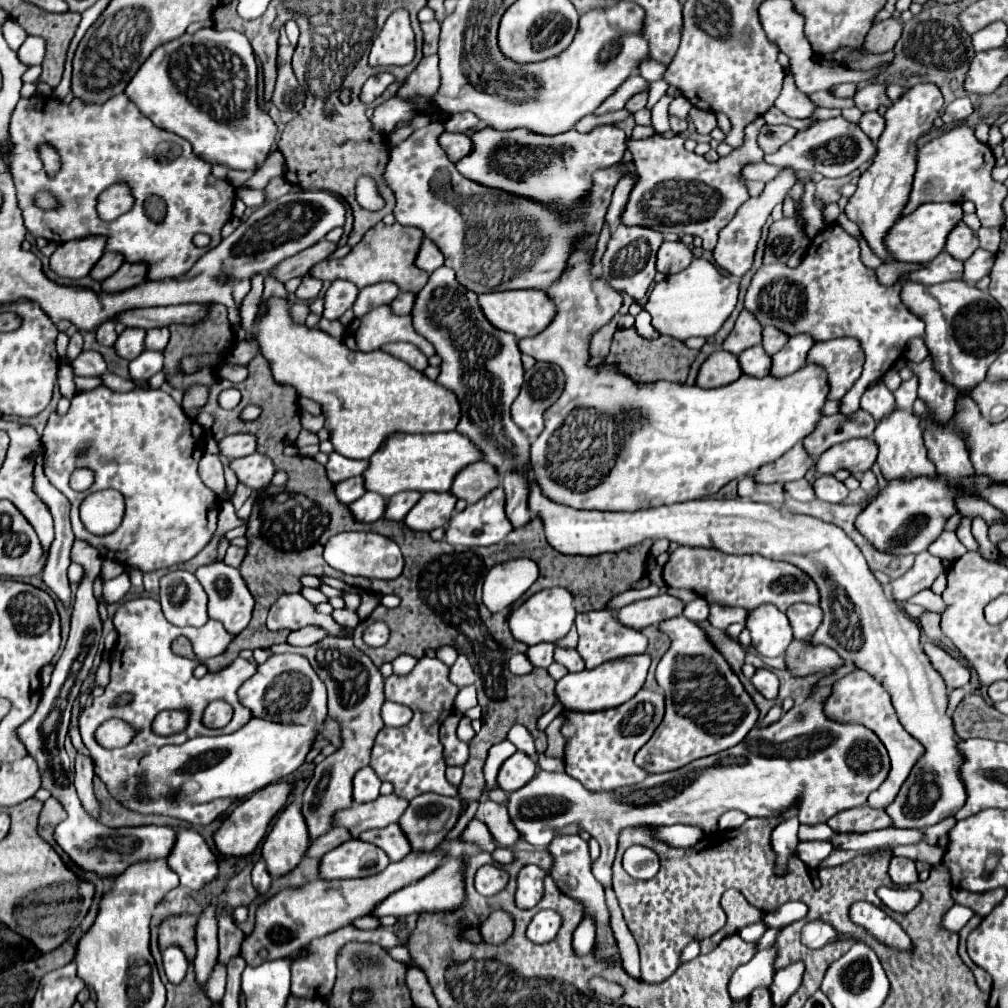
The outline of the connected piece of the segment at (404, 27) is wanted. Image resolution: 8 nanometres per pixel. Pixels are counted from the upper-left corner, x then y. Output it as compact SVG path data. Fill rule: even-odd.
M394 12L378 38L372 44L370 64L372 66L404 66L414 58L414 32L408 20L408 12Z

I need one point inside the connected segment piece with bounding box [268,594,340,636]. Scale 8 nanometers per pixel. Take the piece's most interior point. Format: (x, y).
(292, 611)

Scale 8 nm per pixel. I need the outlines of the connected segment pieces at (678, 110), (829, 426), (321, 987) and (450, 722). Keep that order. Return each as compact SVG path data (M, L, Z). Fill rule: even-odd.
M683 96L675 97L669 106L669 113L679 118L686 118L691 110L691 103Z
M856 410L850 416L844 416L844 414L824 416L824 420L820 420L820 428L816 428L812 436L802 440L802 444L808 448L808 452L812 452L812 456L818 458L834 444L840 444L852 438L872 436L874 428L876 428L874 418L864 410Z
M350 924L350 926L338 928L336 932L330 932L330 934L322 936L322 938L316 938L308 946L302 948L302 950L306 950L306 956L294 960L292 966L290 966L290 972L292 972L292 994L298 996L298 998L308 998L308 1000L328 1000L330 992L332 992L332 986L334 986L334 980L336 980L336 962L334 962L336 954L346 942L350 941L370 942L386 949L400 944L395 934L383 926L374 930L360 930L360 928Z
M452 712L448 720L444 720L440 726L440 742L444 746L444 760L448 766L464 766L468 760L468 744L458 740L456 736L456 726L460 718L460 712Z

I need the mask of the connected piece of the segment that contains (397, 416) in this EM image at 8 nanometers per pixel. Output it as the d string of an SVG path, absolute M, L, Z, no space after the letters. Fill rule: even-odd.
M268 298L262 300L260 306L266 306L266 312L256 320L254 334L260 354L270 364L272 378L276 380L276 384L292 386L298 396L320 402L326 416L326 428L330 430L330 442L334 444L334 450L338 454L354 460L368 460L390 434L430 434L450 432L456 428L460 420L460 402L456 394L442 384L430 380L424 372L410 368L404 360L398 360L382 350L350 350L344 342L320 328L296 324L290 316L290 300L286 298Z

